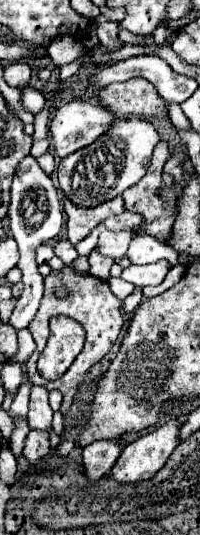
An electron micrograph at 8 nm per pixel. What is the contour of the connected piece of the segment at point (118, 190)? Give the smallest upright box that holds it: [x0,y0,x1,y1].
[58,119,160,207]

